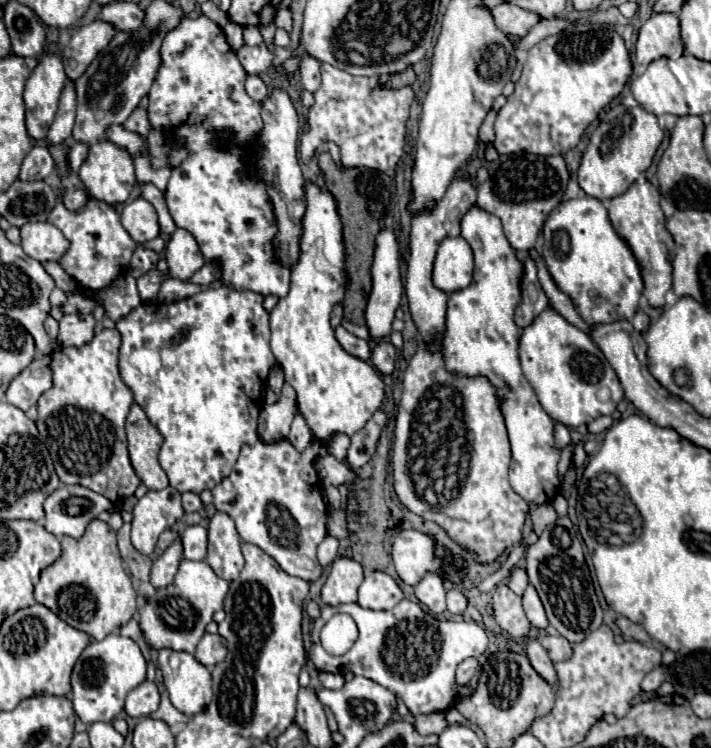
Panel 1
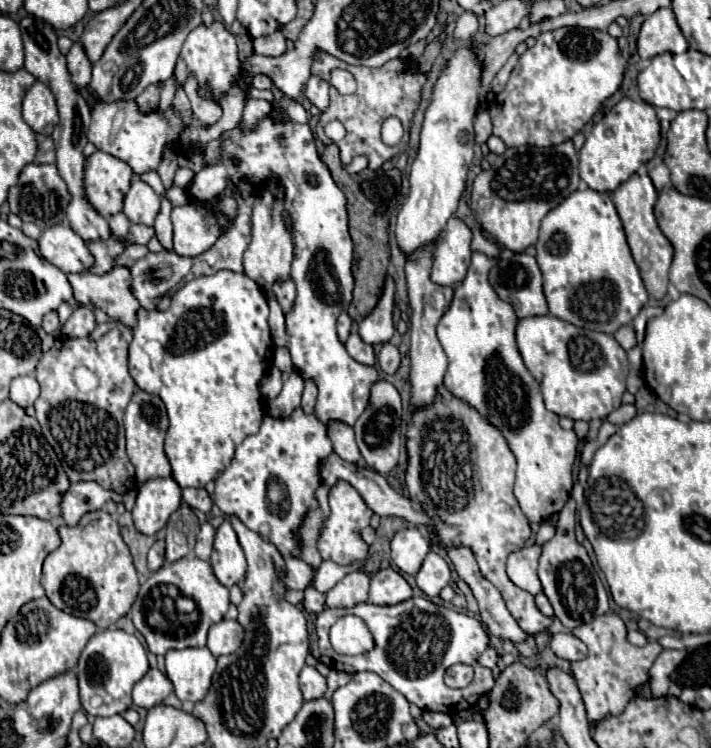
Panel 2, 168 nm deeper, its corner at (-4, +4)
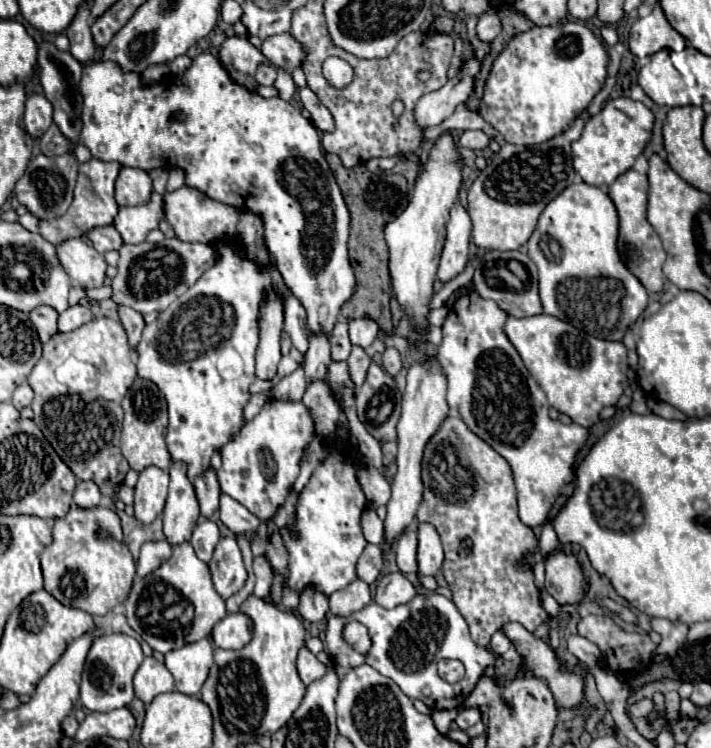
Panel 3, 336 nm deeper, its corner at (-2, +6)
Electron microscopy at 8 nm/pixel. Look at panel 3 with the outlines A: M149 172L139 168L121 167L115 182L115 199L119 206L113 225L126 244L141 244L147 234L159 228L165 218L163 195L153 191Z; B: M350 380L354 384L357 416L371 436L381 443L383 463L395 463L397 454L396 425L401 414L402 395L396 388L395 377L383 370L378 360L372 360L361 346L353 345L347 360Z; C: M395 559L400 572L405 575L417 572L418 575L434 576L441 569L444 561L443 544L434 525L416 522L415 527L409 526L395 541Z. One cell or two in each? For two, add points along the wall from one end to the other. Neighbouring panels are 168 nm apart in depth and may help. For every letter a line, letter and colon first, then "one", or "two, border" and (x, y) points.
A: two, border (152, 190), (149, 199), (144, 203), (119, 207)
B: two, border (373, 361), (367, 368), (365, 379), (355, 389)
C: two, border (415, 526), (417, 534), (417, 571)

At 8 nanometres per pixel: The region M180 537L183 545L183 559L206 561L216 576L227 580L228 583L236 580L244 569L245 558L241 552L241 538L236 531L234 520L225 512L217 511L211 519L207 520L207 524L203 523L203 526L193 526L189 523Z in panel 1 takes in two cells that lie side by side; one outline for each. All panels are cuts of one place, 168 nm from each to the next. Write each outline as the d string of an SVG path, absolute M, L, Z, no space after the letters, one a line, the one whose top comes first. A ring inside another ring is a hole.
M217 511L207 520L207 555L205 561L216 576L228 583L236 580L245 566L241 552L241 538L234 520L225 512Z
M189 523L180 537L183 545L183 559L205 561L208 541L206 524L193 526L192 523Z

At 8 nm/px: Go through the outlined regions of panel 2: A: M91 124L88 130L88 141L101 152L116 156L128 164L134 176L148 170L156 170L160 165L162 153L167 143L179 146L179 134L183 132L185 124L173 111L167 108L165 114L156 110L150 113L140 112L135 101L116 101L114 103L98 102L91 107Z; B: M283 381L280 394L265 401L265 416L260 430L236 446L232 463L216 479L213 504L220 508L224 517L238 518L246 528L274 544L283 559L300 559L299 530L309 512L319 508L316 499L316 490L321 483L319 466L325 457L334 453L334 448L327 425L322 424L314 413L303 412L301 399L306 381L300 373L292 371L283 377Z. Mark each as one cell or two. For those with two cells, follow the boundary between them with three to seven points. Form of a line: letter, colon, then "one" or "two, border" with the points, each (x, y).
A: one
B: two, border (300, 407), (296, 407), (288, 415), (279, 418), (267, 413), (265, 414)

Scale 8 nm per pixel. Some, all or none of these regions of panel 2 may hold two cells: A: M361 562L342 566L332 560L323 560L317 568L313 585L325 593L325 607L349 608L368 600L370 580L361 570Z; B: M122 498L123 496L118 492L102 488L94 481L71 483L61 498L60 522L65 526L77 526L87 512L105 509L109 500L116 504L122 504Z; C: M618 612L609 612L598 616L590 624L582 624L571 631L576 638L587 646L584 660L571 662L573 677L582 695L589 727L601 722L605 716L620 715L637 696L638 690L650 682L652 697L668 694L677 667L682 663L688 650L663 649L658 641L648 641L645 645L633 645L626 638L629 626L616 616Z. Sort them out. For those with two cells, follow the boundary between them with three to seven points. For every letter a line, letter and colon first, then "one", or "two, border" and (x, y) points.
A: two, border (359, 570), (351, 570), (346, 573), (325, 593)
B: one
C: two, border (662, 648), (649, 667), (649, 681)

